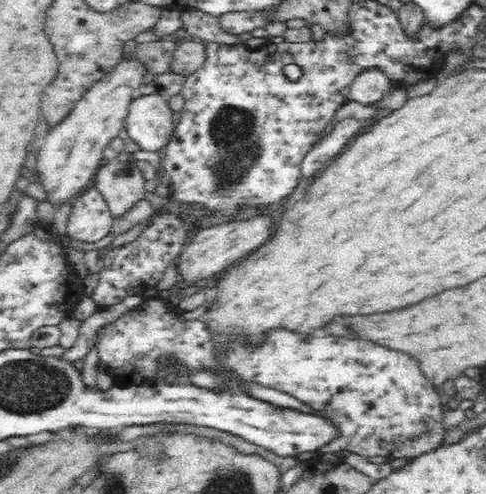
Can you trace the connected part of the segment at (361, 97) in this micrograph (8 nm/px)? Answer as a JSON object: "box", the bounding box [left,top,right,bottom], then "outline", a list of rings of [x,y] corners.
{"box":[349,66,393,105],"outline":[[[369,66],[354,77],[349,99],[367,105],[383,98],[393,84],[391,76],[381,66]]]}

